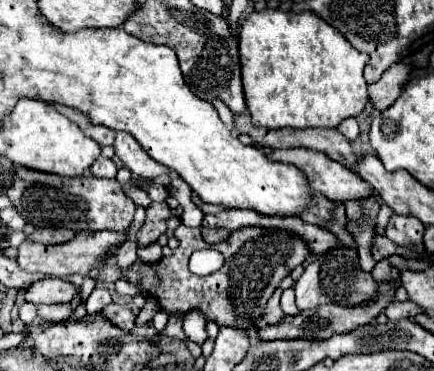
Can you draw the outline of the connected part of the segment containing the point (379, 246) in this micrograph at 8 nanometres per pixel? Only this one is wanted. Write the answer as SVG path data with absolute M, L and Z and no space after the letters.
M377 235L375 241L373 241L371 253L373 253L373 257L375 257L377 261L381 261L381 259L385 259L385 257L389 257L389 255L397 255L397 253L401 255L401 249L397 249L397 245L393 245L385 235Z

